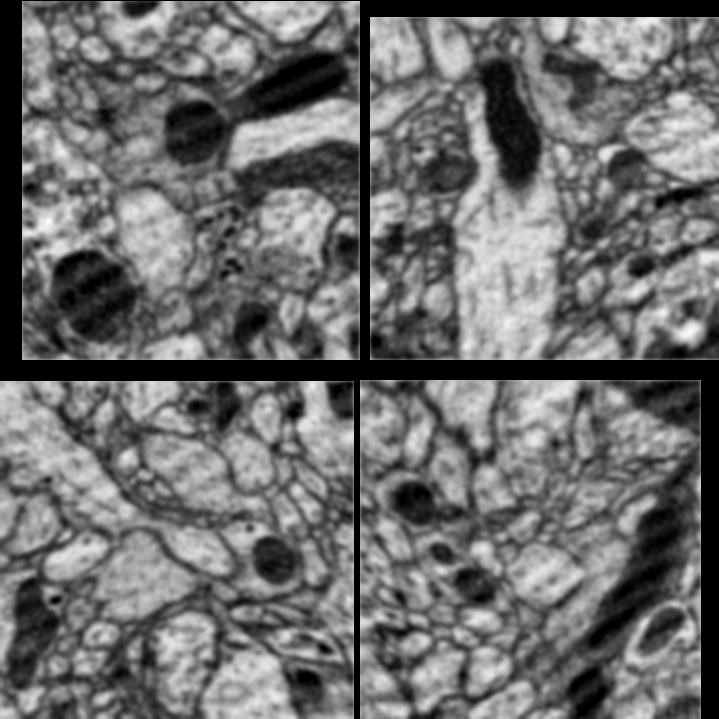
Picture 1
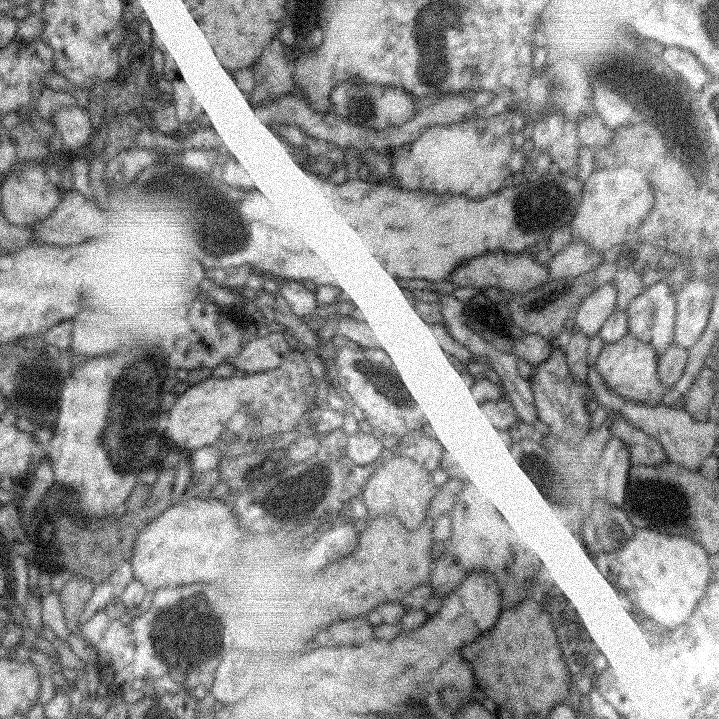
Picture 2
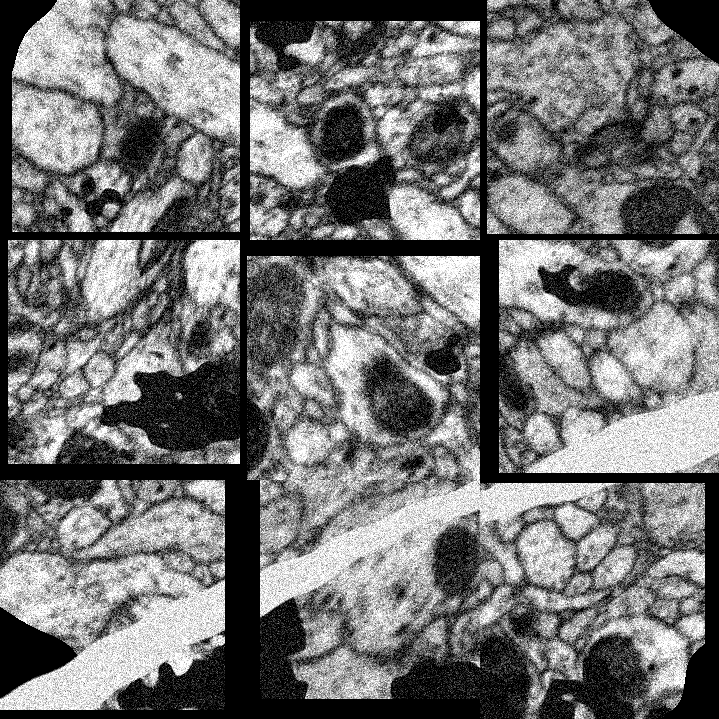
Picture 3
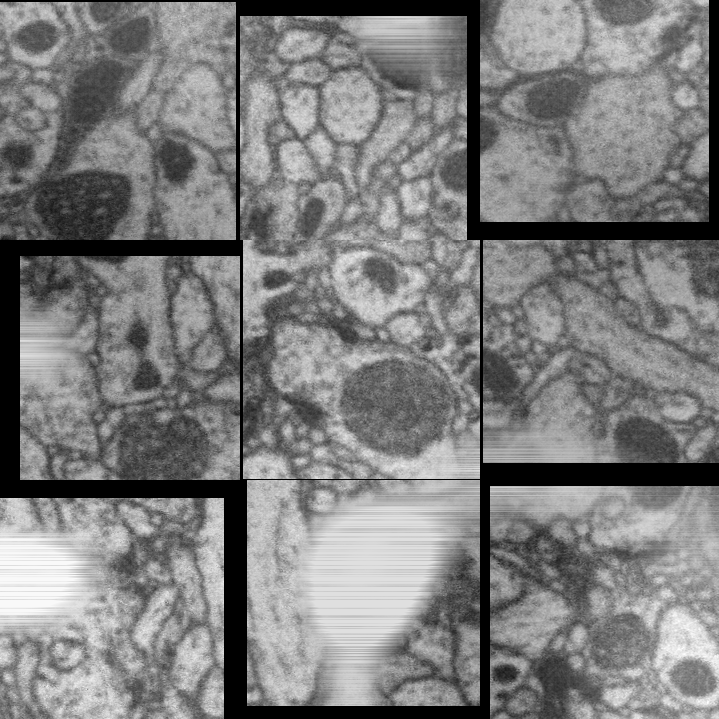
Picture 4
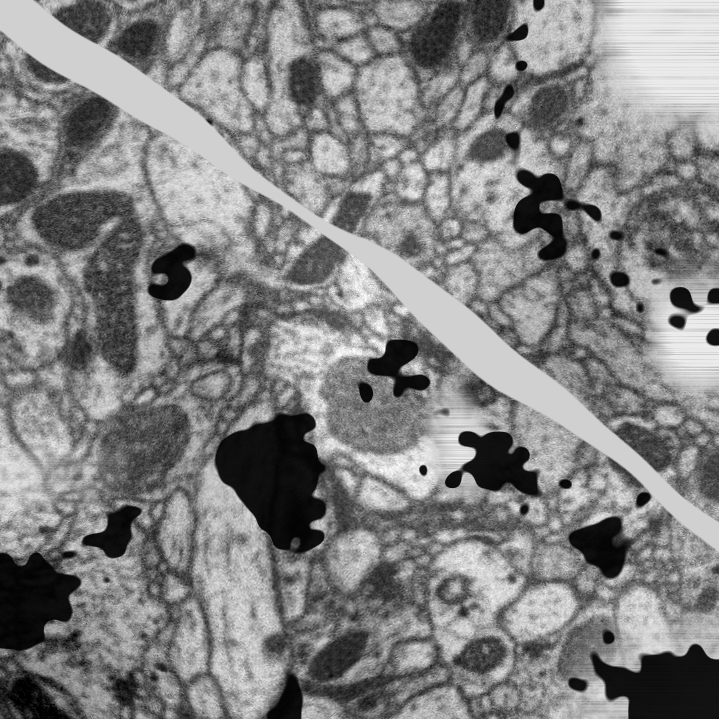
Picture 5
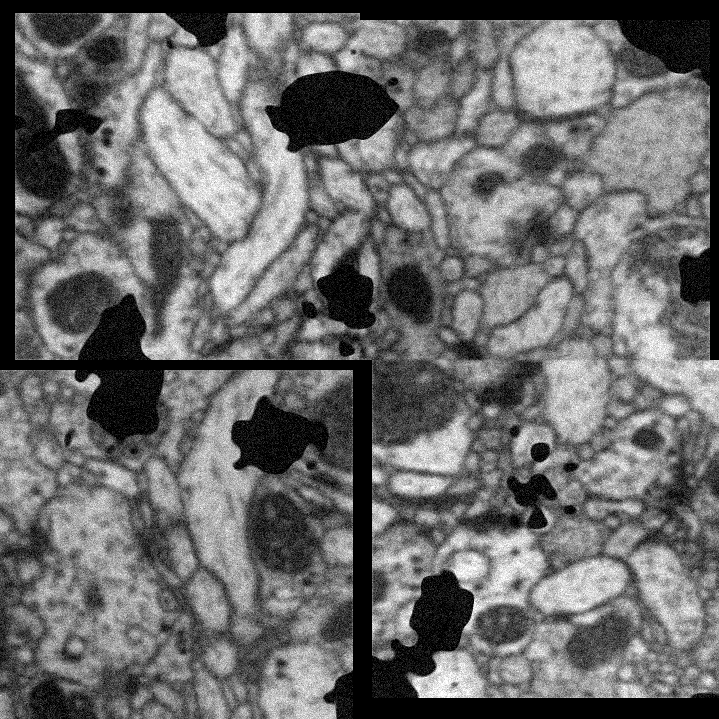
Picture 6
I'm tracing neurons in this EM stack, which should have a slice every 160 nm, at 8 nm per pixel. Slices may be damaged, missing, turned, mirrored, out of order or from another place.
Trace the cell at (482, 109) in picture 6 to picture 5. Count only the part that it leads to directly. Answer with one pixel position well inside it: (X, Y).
(473, 104)

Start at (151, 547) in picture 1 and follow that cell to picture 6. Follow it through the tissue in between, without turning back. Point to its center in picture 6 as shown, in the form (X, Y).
(655, 145)

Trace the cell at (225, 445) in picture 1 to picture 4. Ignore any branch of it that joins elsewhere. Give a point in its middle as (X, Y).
(503, 272)

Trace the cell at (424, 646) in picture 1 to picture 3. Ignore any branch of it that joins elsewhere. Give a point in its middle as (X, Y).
(564, 658)

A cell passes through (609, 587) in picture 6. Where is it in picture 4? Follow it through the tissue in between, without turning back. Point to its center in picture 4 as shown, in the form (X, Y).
(529, 626)

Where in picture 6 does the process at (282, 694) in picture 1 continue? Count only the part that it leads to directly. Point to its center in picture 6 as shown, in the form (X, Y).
(564, 71)

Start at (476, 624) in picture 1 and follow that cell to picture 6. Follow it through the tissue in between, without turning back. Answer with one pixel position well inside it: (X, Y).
(344, 183)

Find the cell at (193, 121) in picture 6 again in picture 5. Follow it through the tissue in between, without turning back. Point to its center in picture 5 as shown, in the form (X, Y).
(204, 196)

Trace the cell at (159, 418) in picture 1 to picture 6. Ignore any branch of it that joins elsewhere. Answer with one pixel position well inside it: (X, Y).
(538, 326)

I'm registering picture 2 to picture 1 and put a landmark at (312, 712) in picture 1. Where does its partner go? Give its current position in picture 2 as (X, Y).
(673, 510)

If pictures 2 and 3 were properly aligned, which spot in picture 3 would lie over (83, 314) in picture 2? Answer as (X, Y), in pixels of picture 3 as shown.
(201, 118)

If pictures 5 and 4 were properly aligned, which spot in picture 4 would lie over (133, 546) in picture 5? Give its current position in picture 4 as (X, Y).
(126, 544)

